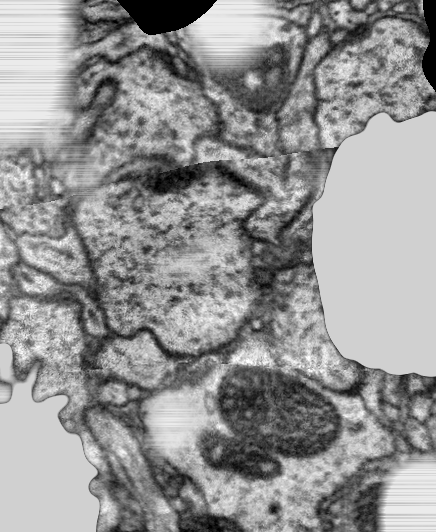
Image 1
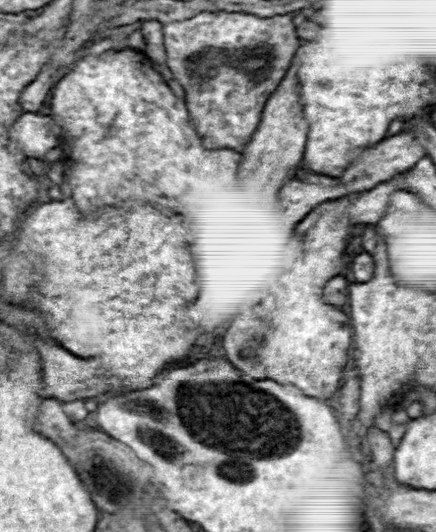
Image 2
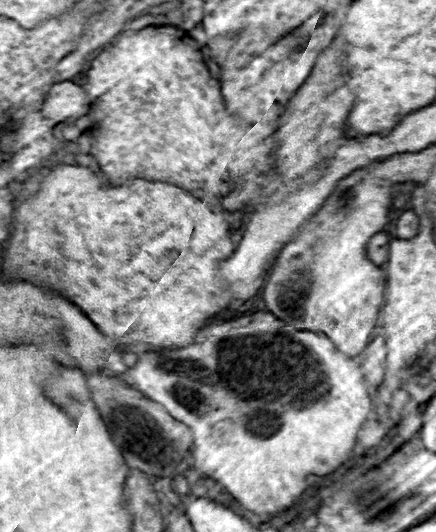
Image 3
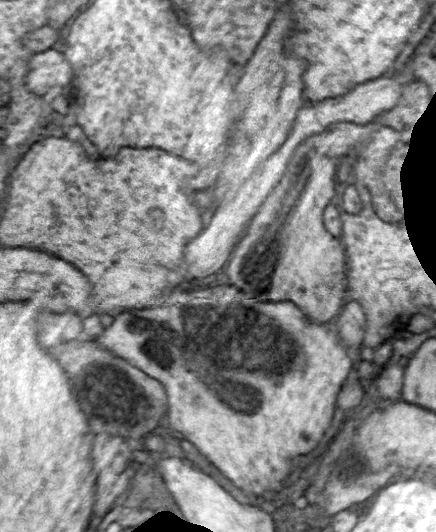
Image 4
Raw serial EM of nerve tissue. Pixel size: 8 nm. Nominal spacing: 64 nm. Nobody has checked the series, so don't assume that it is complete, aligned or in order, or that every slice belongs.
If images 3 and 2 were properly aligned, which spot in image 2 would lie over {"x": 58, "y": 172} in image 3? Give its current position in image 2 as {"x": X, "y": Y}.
{"x": 32, "y": 211}

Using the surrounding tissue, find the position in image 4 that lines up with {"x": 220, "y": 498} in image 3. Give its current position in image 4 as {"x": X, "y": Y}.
{"x": 200, "y": 463}

